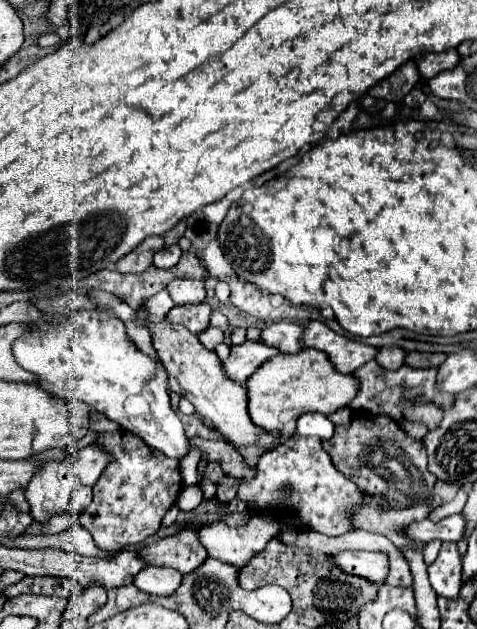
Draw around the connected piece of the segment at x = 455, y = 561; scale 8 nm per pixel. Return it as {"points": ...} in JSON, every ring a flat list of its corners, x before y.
{"points":[[445,541,439,557,433,565,429,565,429,581,439,595,455,599,461,591,461,557,457,553,457,545,453,541]]}

